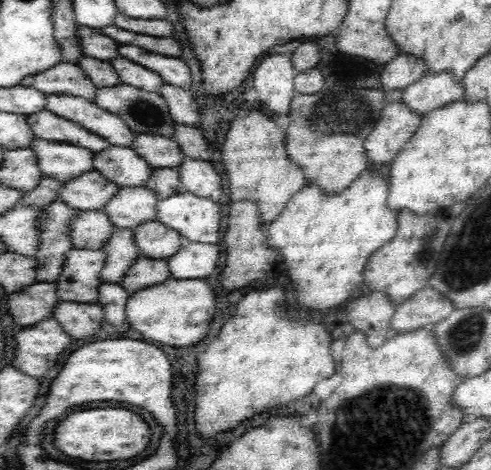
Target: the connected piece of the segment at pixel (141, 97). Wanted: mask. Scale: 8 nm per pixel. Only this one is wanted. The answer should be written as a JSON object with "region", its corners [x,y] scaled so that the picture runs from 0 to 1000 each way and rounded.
{"region":[[[267,181],[220,183],[218,187],[200,185],[189,211],[200,230],[214,232],[230,240],[236,249],[251,255],[263,274],[277,285],[330,285],[330,291],[352,296],[352,266],[356,253],[346,240],[342,221],[336,219],[332,206],[322,200],[305,198]]]}

